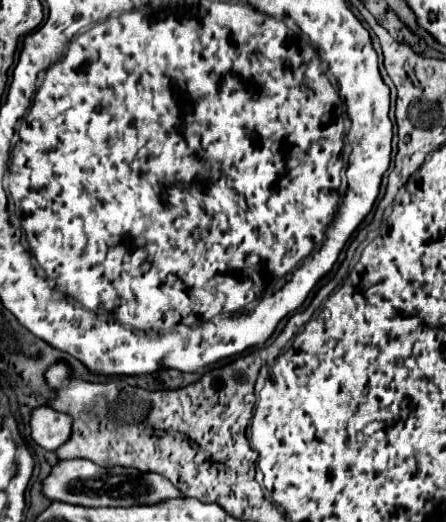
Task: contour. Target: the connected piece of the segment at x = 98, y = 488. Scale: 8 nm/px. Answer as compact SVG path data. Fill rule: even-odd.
M61 460L49 478L43 480L43 492L51 500L79 504L79 506L145 506L159 504L173 498L185 498L165 476L143 474L135 468L103 468L89 460Z

